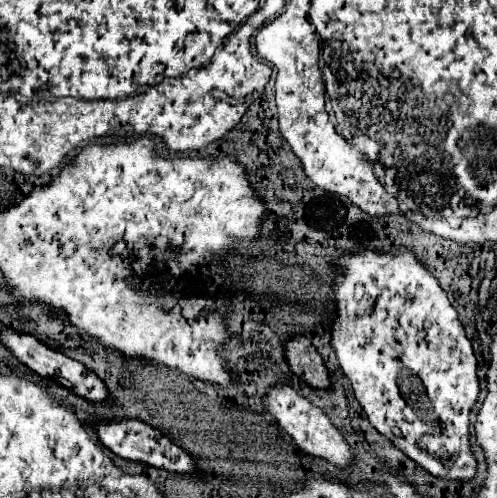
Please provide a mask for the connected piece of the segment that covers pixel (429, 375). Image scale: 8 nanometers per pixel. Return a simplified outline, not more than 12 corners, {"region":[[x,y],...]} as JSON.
{"region":[[416,256],[338,262],[332,346],[370,424],[476,476],[478,362]]}

